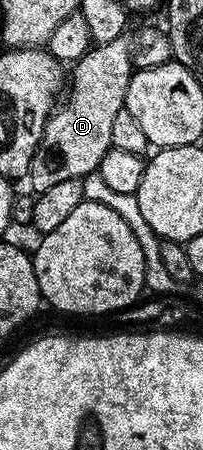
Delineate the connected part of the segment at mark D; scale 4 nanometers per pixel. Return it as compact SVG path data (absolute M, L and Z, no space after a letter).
M122 35L119 39L111 39L111 43L94 44L72 69L67 81L69 101L62 100L54 108L29 164L27 181L33 184L34 194L47 191L47 187L55 187L67 179L85 179L88 173L96 174L103 155L113 148L111 126L115 115L125 108L127 87L135 72L132 40Z

